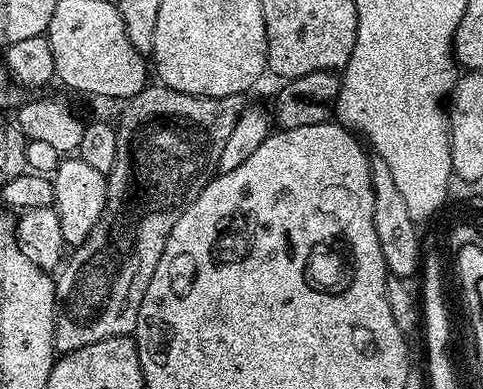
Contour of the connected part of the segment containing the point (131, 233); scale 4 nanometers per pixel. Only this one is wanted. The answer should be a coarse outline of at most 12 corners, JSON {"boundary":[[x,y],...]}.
{"boundary":[[143,87],[59,268],[57,352],[132,335],[244,95]]}

